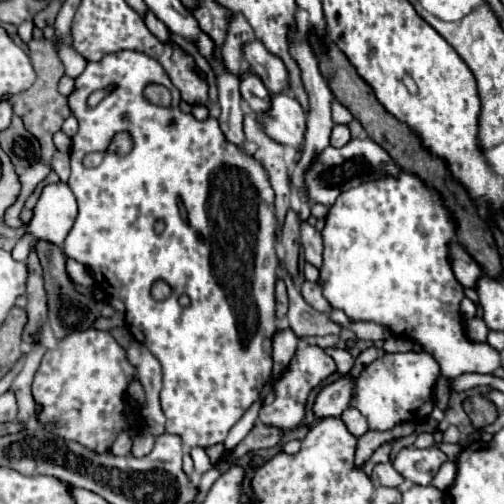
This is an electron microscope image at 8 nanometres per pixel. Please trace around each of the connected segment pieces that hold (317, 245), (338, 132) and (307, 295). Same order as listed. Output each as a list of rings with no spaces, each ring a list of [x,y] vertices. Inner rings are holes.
[[[300,225],[300,235],[302,235],[302,247],[304,247],[304,259],[312,263],[316,269],[322,269],[322,237],[320,233],[308,225]]]
[[[334,125],[332,135],[330,135],[330,145],[334,147],[344,147],[350,141],[350,129],[346,125]]]
[[[304,281],[304,285],[302,285],[302,297],[306,299],[308,305],[312,305],[314,309],[318,309],[320,313],[330,313],[330,311],[332,311],[330,303],[328,303],[328,301],[324,299],[324,295],[322,295],[320,283]]]

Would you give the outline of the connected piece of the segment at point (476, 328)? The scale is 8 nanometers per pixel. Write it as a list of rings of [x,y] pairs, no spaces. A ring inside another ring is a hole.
[[[474,317],[466,323],[466,335],[472,339],[472,341],[486,341],[486,335],[488,335],[490,329],[486,329],[486,321],[482,321],[480,317]]]

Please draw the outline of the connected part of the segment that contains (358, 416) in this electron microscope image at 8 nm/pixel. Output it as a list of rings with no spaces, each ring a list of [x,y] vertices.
[[[348,407],[342,413],[342,421],[348,427],[348,431],[352,435],[356,435],[356,437],[360,437],[360,435],[364,435],[368,431],[368,421],[366,421],[366,417],[362,417],[362,413],[356,407]]]

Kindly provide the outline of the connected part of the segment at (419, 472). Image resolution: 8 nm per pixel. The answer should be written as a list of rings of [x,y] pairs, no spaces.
[[[438,447],[428,449],[402,449],[398,457],[392,461],[394,469],[408,481],[416,485],[430,485],[432,477],[440,469],[442,463],[446,463],[448,457]]]

